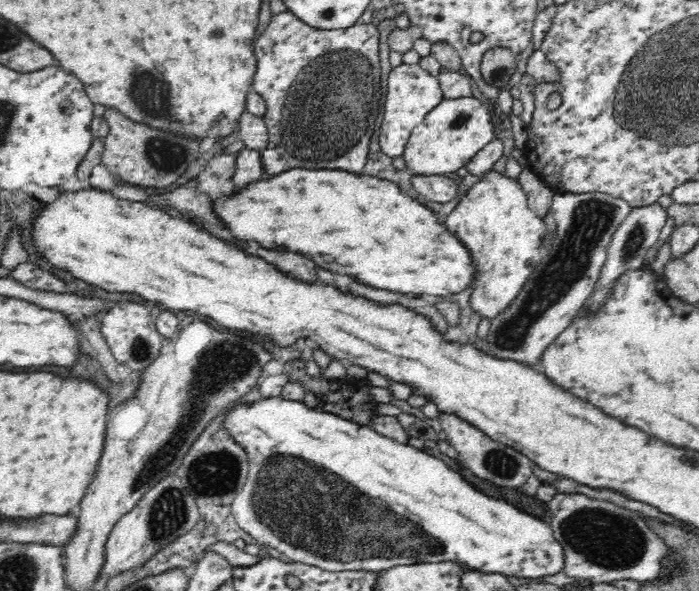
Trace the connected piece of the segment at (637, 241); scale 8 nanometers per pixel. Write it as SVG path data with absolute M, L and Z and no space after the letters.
M658 204L644 206L644 208L634 208L631 216L625 222L622 222L622 225L612 235L610 244L607 246L606 260L600 267L595 287L591 290L586 302L575 314L575 320L580 320L580 318L598 318L606 310L608 300L612 300L616 284L626 274L632 274L636 270L646 268L648 252L656 246L656 242L660 238L660 232L662 232L662 228L666 224L666 218L668 218L666 209L658 206Z

